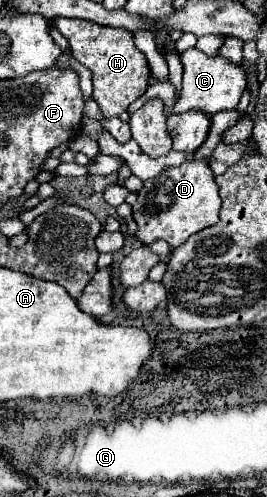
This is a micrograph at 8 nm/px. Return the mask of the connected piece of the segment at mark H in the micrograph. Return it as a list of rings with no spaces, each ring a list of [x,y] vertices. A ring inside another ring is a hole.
[[[54,18],[50,20],[50,26],[68,40],[72,56],[92,72],[92,98],[98,102],[104,116],[122,114],[136,98],[146,92],[150,82],[150,68],[146,56],[134,46],[132,32],[78,18]]]

